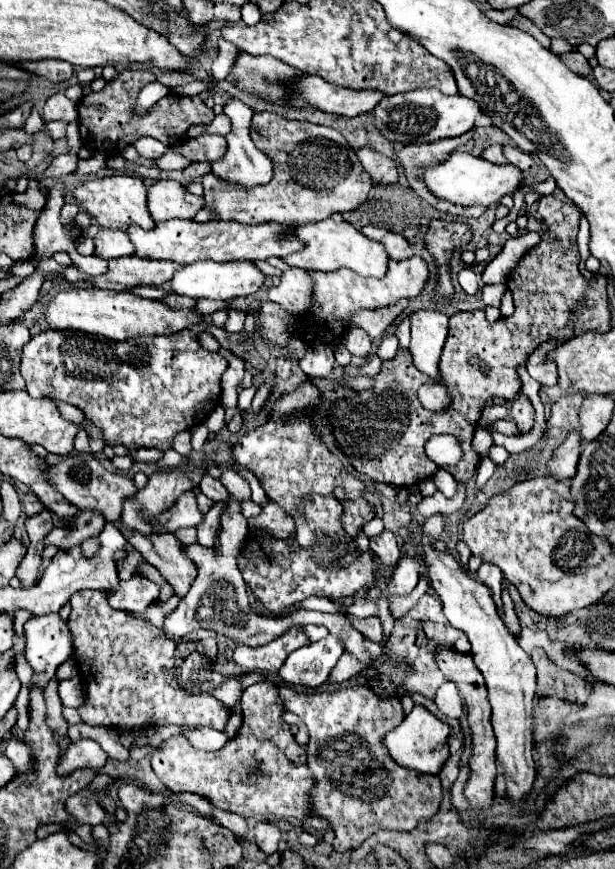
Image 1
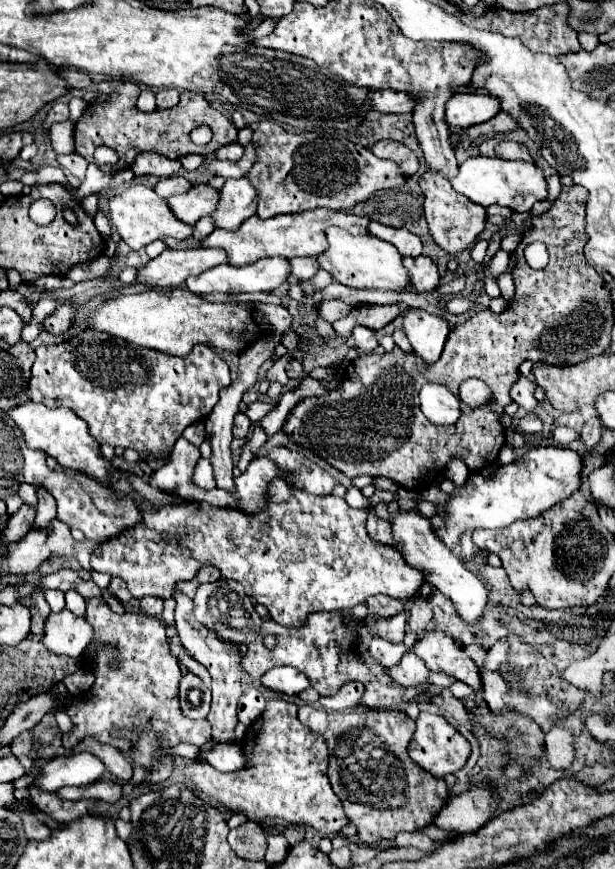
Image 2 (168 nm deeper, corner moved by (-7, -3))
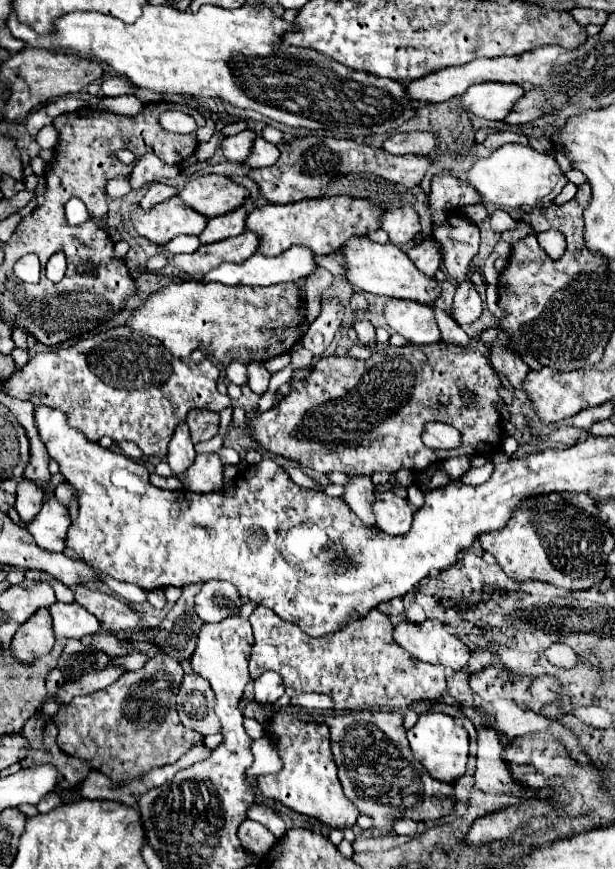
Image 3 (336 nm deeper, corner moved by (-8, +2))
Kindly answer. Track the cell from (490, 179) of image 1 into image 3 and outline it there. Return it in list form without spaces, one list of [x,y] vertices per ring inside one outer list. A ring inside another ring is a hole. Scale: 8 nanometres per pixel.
[[[504,145],[490,157],[478,159],[468,171],[470,185],[496,207],[544,207],[556,199],[568,183],[556,159],[548,153],[538,153],[530,145]]]

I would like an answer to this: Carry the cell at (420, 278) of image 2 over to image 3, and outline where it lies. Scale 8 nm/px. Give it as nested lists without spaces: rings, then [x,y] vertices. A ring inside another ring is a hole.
[[[430,239],[430,241],[424,241],[420,245],[414,245],[412,249],[408,249],[408,257],[414,261],[414,265],[422,273],[426,273],[428,277],[434,277],[434,273],[440,267],[440,261],[442,261],[440,243]]]

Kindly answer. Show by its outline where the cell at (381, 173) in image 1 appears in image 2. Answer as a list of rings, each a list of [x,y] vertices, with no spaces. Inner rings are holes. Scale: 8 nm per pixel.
[[[381,140],[381,142],[373,144],[369,150],[371,150],[377,158],[387,158],[387,160],[397,162],[397,164],[401,166],[403,174],[407,174],[407,176],[415,174],[417,168],[419,168],[417,156],[415,156],[407,146],[403,146],[403,144],[399,144],[399,142]]]

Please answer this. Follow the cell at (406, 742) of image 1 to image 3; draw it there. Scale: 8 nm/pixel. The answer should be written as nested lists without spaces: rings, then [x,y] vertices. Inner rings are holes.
[[[434,711],[420,715],[418,723],[408,731],[408,741],[410,741],[410,749],[426,767],[426,771],[438,781],[454,783],[458,777],[464,775],[468,761],[468,733],[464,727],[456,725],[456,721],[450,715],[434,713]]]

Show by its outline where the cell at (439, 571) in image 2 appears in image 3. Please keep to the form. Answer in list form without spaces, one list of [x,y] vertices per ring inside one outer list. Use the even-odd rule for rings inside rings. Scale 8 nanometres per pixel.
[[[374,491],[372,511],[376,515],[376,527],[388,535],[408,533],[412,523],[412,507],[406,499],[394,495],[392,491]]]

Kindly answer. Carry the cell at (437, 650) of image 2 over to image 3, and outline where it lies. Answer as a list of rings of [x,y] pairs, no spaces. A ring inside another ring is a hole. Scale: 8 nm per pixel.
[[[426,619],[424,623],[400,621],[394,627],[394,641],[410,651],[418,661],[444,665],[452,671],[462,671],[468,665],[470,649],[446,631],[440,621]]]

